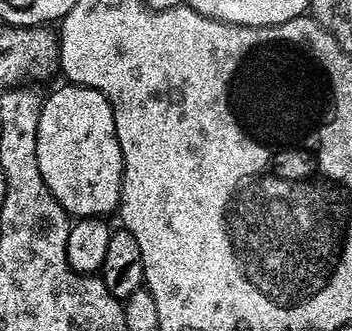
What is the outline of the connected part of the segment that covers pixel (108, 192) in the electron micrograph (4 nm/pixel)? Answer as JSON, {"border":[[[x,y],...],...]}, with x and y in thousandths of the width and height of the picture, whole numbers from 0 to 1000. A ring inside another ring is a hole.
{"border":[[[193,251],[176,260],[116,311],[99,444],[111,529],[122,529],[122,553],[199,659],[307,659],[307,644],[344,616],[349,541],[349,468],[327,408],[315,311],[259,263]]]}

